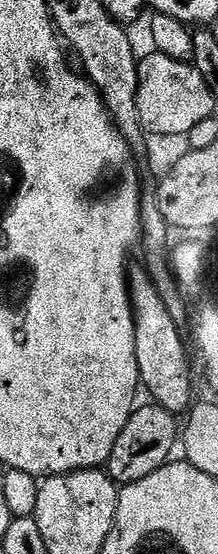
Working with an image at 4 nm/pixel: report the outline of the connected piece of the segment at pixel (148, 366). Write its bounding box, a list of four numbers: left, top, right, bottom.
[132,310,193,416]

